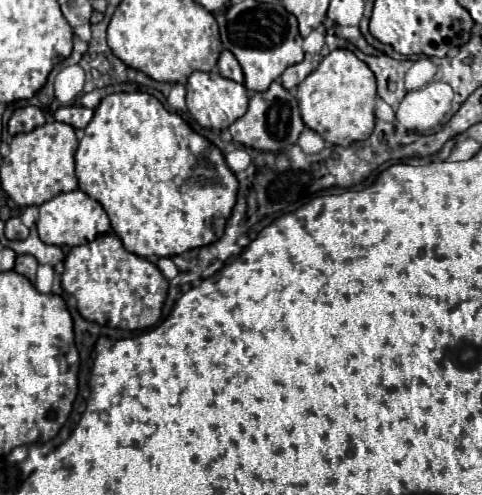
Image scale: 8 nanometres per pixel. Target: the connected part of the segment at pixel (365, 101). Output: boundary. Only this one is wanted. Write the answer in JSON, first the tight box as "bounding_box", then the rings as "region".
{"bounding_box":[295,50,376,146],"region":[[[333,50],[321,60],[317,70],[297,86],[295,96],[307,128],[321,134],[329,144],[349,146],[351,142],[367,140],[373,132],[376,90],[375,75],[363,60],[351,50]]]}

